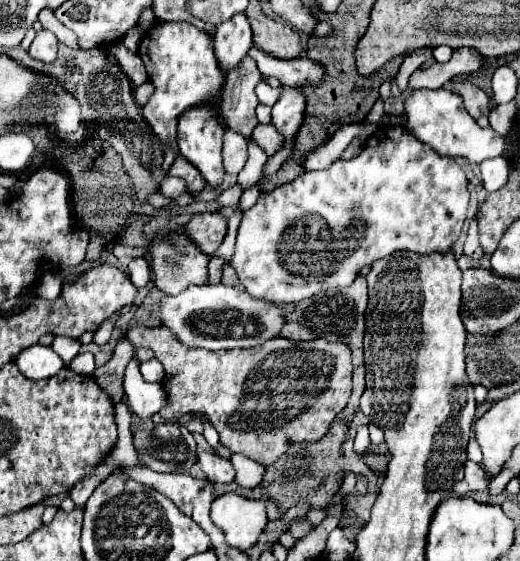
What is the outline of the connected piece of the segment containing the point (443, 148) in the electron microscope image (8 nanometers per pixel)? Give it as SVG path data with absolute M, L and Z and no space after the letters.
M414 89L404 99L406 129L414 133L418 141L432 147L442 157L464 157L470 163L482 163L484 159L504 153L504 137L494 129L482 129L464 109L462 97L446 89Z

